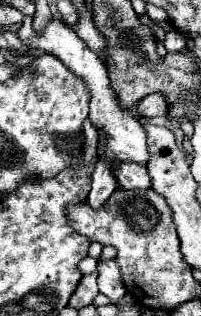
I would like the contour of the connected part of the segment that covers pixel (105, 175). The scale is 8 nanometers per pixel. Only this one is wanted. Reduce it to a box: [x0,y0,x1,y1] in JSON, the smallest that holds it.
[23,18,149,208]

